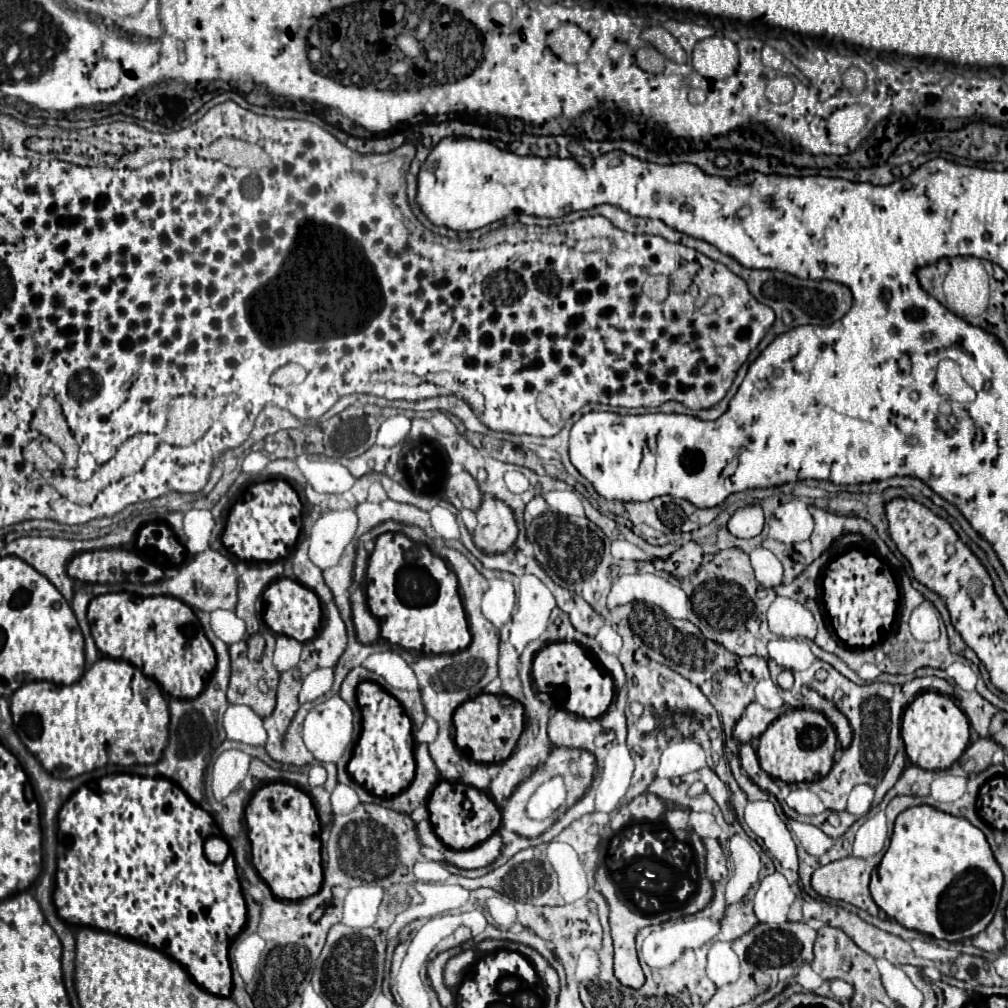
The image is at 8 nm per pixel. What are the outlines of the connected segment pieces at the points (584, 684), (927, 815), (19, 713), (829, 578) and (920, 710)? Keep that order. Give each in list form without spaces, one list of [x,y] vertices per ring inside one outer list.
[[[552,642],[544,646],[534,658],[532,678],[536,692],[550,696],[554,710],[568,710],[570,714],[588,720],[604,716],[614,696],[612,678],[590,660],[588,652],[580,644],[574,642]]]
[[[932,806],[908,808],[896,818],[890,848],[876,868],[876,878],[870,880],[872,898],[880,910],[908,930],[946,942],[982,932],[998,908],[1000,890],[1002,870],[984,834],[968,820]]]
[[[100,658],[70,686],[52,682],[30,682],[20,686],[10,698],[10,712],[18,738],[42,768],[56,778],[74,778],[106,764],[154,764],[160,760],[168,740],[168,704],[158,684],[144,676],[140,668],[112,658]]]
[[[852,550],[828,564],[822,580],[822,600],[836,636],[854,648],[868,648],[870,638],[878,644],[896,621],[900,593],[890,568],[876,556]]]
[[[926,692],[918,696],[904,712],[900,734],[904,740],[906,756],[912,764],[924,770],[946,770],[950,768],[968,746],[970,726],[964,712],[952,702],[952,698],[938,692]]]

